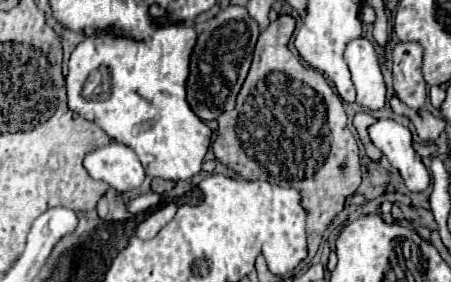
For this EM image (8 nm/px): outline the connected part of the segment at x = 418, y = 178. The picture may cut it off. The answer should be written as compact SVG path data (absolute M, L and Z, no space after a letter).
M380 118L374 126L368 128L368 134L374 146L380 148L388 162L400 172L410 192L422 192L428 188L430 172L422 164L420 156L414 152L412 132L406 126L394 120Z

